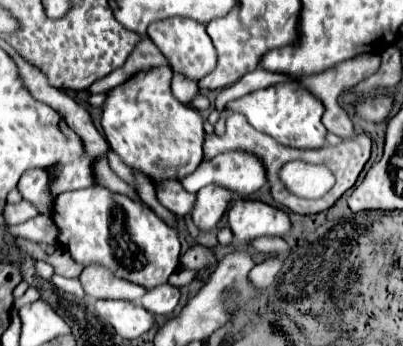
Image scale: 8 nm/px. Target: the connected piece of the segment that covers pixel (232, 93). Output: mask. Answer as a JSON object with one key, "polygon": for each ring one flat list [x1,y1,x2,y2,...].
{"polygon":[[255,69,251,73,247,73,241,81,237,81,235,85,229,85,225,87,219,95,217,95,217,101,215,101,215,107,217,109,223,109,225,103,237,99,237,97,243,97,251,91,257,91,257,89,265,89,269,85,275,85,275,83,281,83,281,81,289,81,289,77,285,75,277,75,277,73,269,73,265,69]]}

